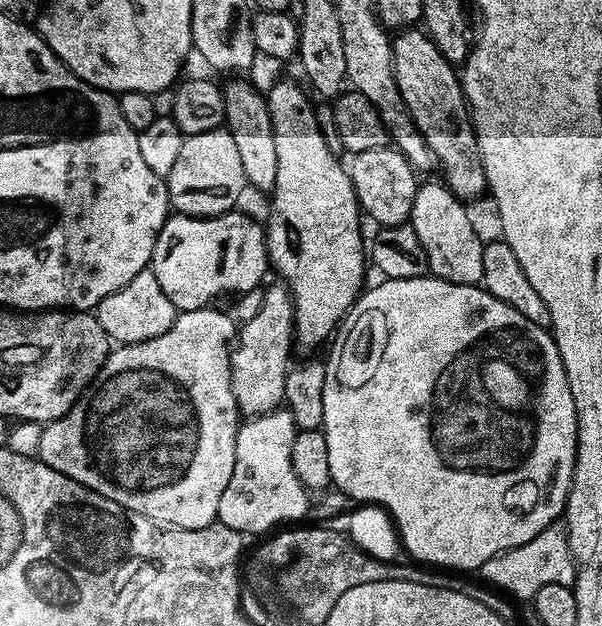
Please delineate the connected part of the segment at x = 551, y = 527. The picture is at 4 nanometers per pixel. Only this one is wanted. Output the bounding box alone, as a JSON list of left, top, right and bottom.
[479,518,577,602]

